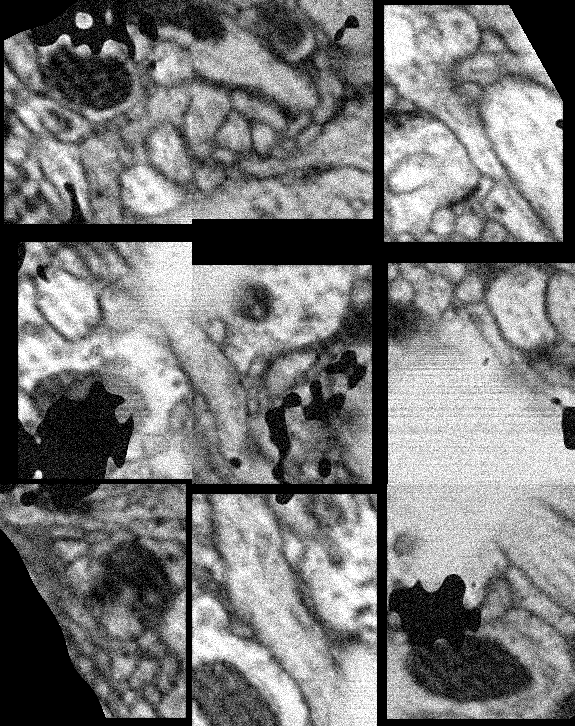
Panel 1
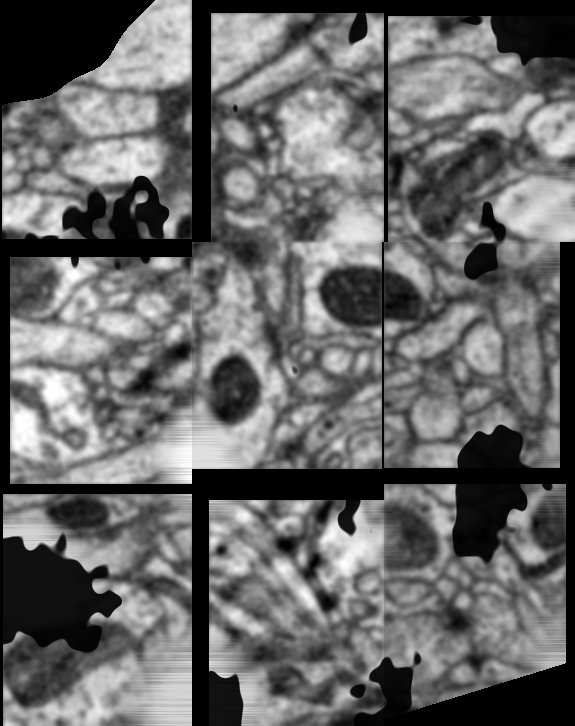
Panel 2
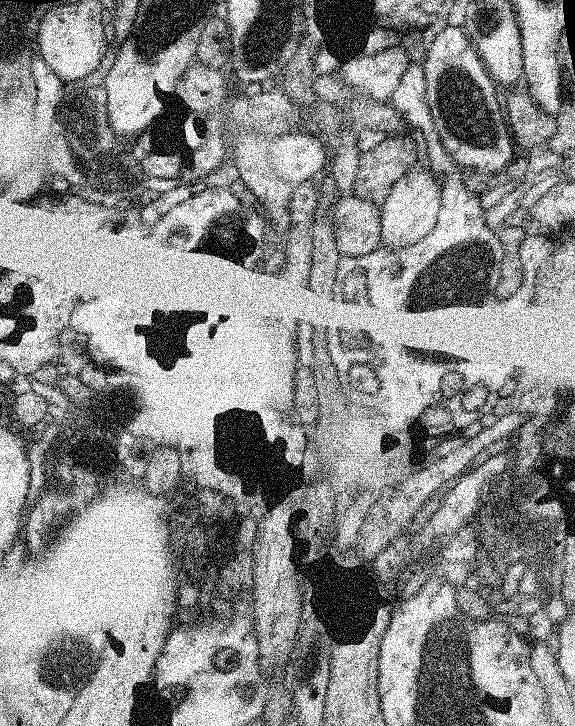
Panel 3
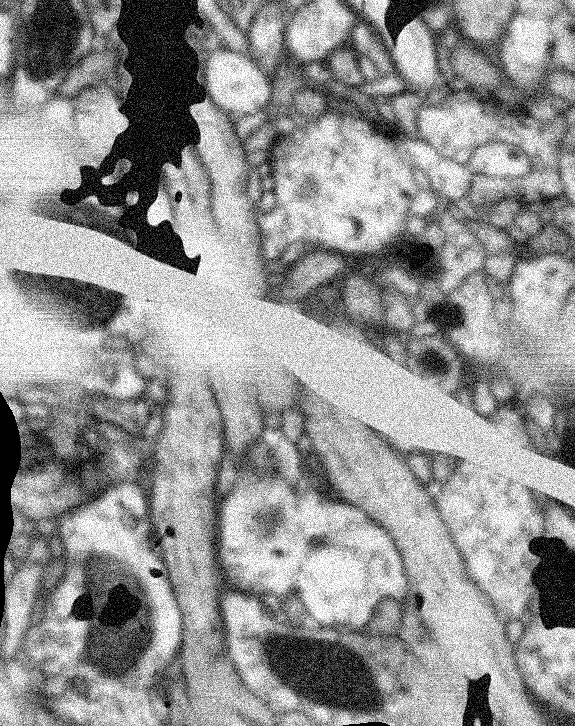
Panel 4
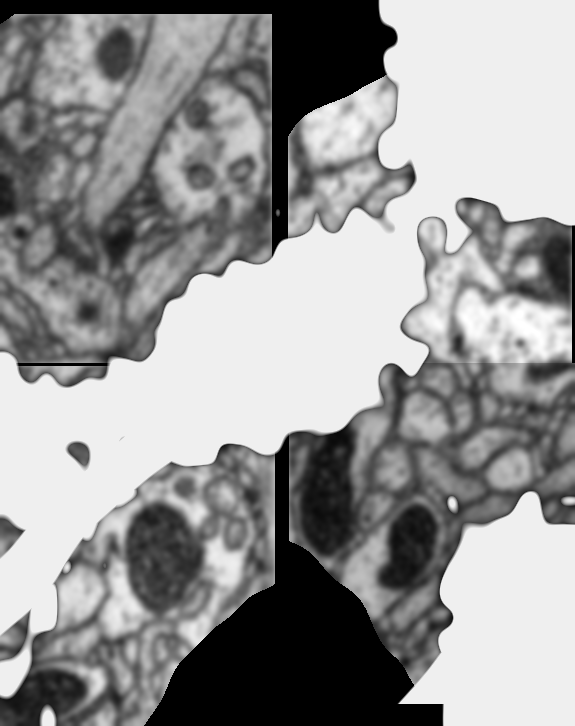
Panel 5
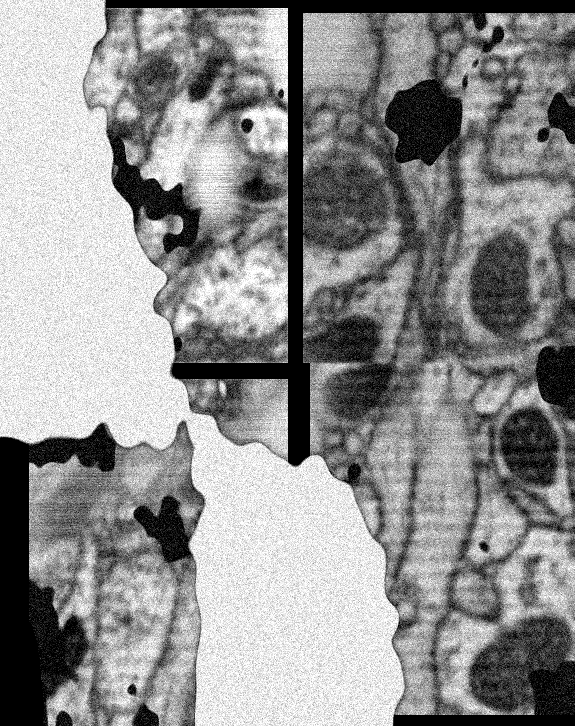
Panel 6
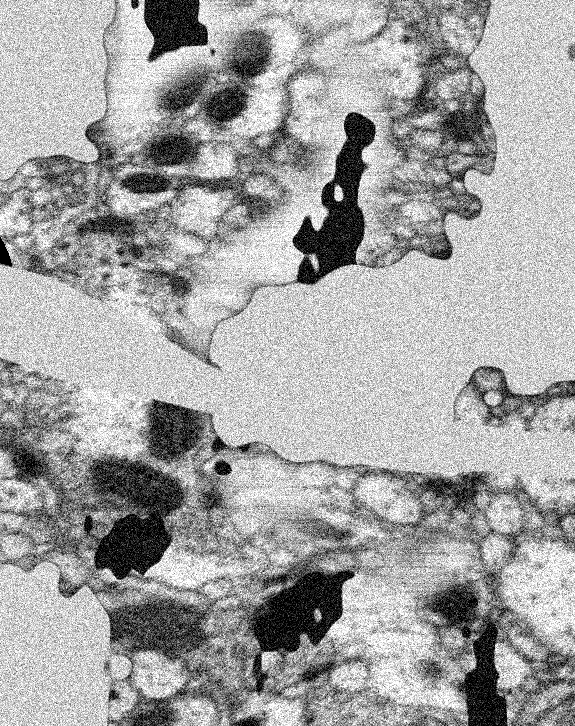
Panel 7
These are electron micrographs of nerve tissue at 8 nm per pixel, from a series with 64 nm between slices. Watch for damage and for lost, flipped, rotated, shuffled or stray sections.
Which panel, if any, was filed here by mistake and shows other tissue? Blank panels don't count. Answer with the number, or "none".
7

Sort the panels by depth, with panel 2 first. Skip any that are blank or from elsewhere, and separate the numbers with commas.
2, 3, 5, 1, 4, 6

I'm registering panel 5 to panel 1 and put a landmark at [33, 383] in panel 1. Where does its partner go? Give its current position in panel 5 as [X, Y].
[151, 615]

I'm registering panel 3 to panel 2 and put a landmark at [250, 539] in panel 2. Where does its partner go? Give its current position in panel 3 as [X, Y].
[375, 494]

